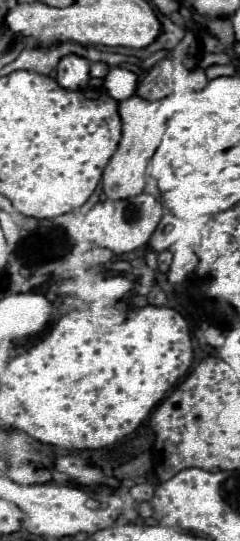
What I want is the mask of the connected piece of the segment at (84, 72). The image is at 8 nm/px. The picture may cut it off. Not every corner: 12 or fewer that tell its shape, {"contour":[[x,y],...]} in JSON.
{"contour":[[65,56],[57,66],[57,84],[83,90],[89,82],[89,62]]}

